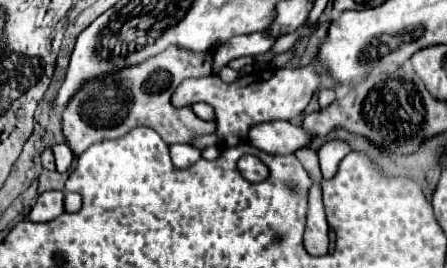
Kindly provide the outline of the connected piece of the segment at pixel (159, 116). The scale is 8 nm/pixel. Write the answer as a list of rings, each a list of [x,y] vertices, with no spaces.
[[[167,47],[163,53],[153,55],[139,65],[87,79],[63,111],[63,133],[67,137],[67,145],[73,153],[81,155],[93,143],[125,135],[141,125],[157,131],[167,145],[191,143],[197,135],[213,133],[217,129],[215,121],[203,121],[191,109],[171,107],[171,95],[183,79],[211,75],[211,71],[213,51],[195,53],[183,47]]]

